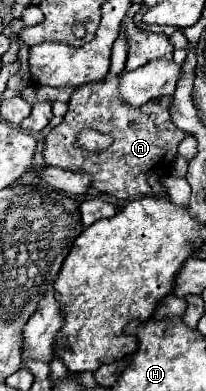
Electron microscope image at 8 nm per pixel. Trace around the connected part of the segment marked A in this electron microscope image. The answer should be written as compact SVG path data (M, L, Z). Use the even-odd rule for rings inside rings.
M109 72L103 82L75 88L63 122L55 126L45 138L43 160L47 166L89 174L93 188L97 188L101 194L115 196L117 200L165 194L165 186L161 184L161 180L167 176L177 156L179 142L189 136L189 132L181 132L171 122L171 102L171 97L164 96L150 100L143 106L129 106L119 96L119 76ZM81 128L111 132L115 142L109 150L101 154L81 152L75 146L75 136Z

